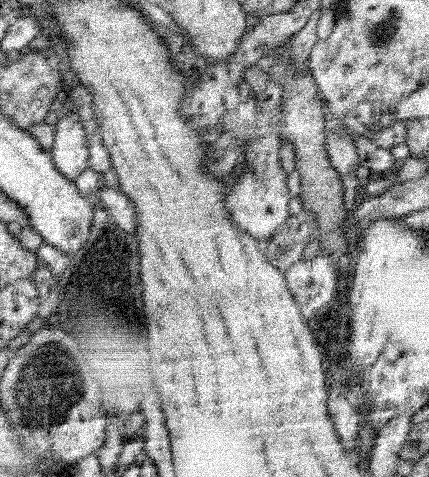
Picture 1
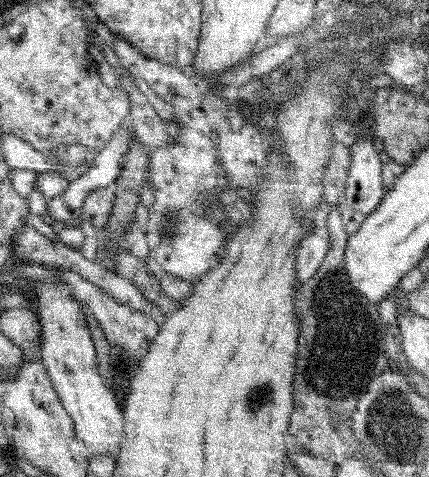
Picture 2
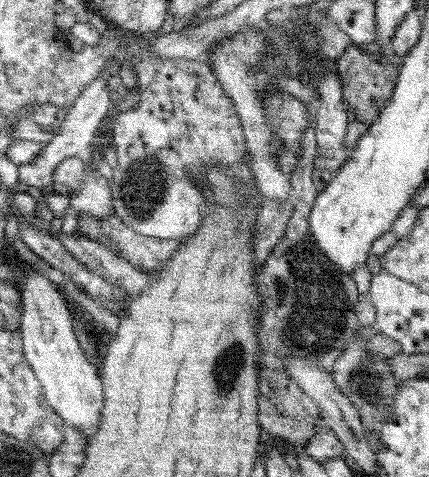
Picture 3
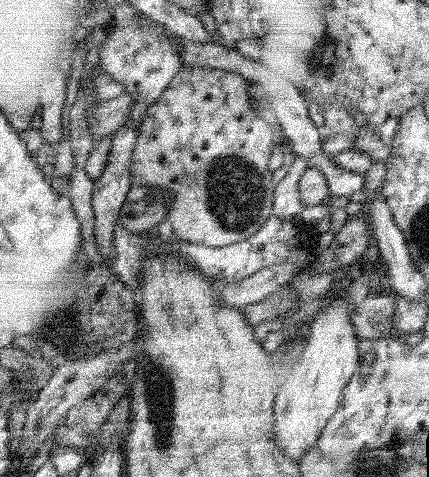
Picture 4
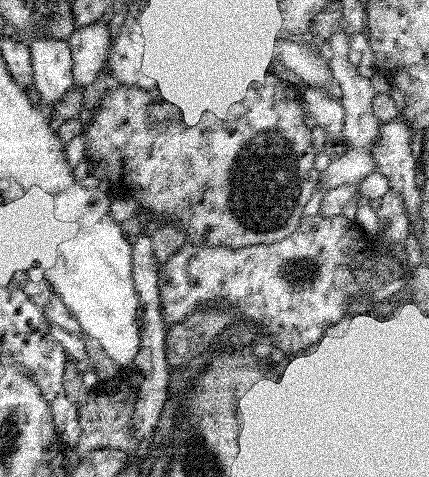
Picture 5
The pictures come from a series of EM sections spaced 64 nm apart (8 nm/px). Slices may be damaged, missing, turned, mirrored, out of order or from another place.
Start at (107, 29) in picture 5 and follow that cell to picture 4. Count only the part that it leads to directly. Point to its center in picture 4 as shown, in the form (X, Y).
(52, 85)

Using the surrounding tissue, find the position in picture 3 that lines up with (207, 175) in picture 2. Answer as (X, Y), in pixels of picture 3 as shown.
(176, 139)

